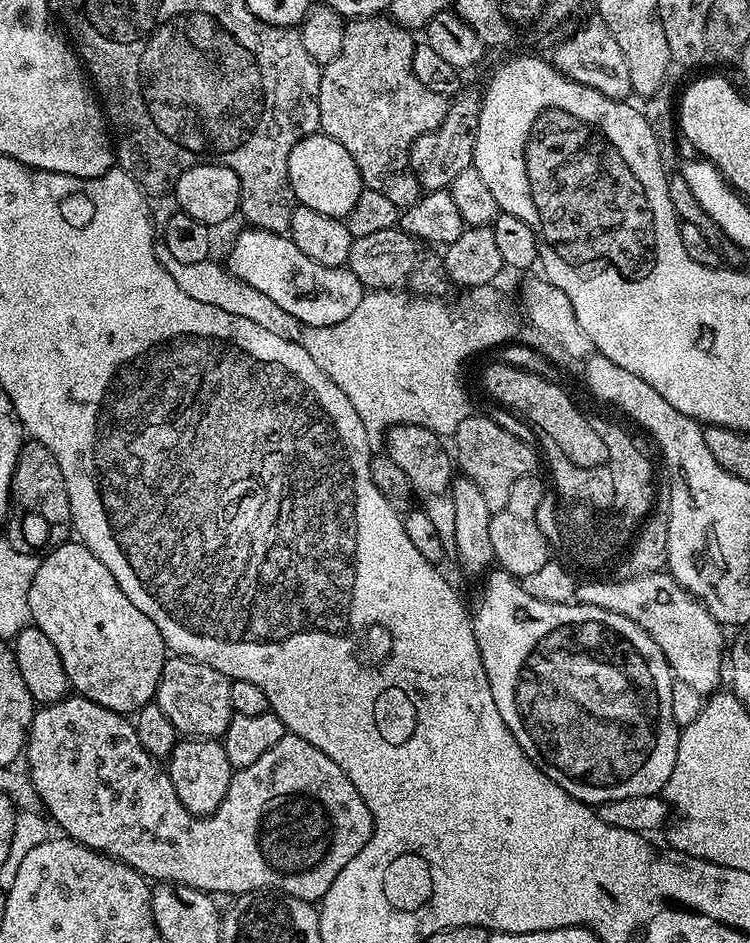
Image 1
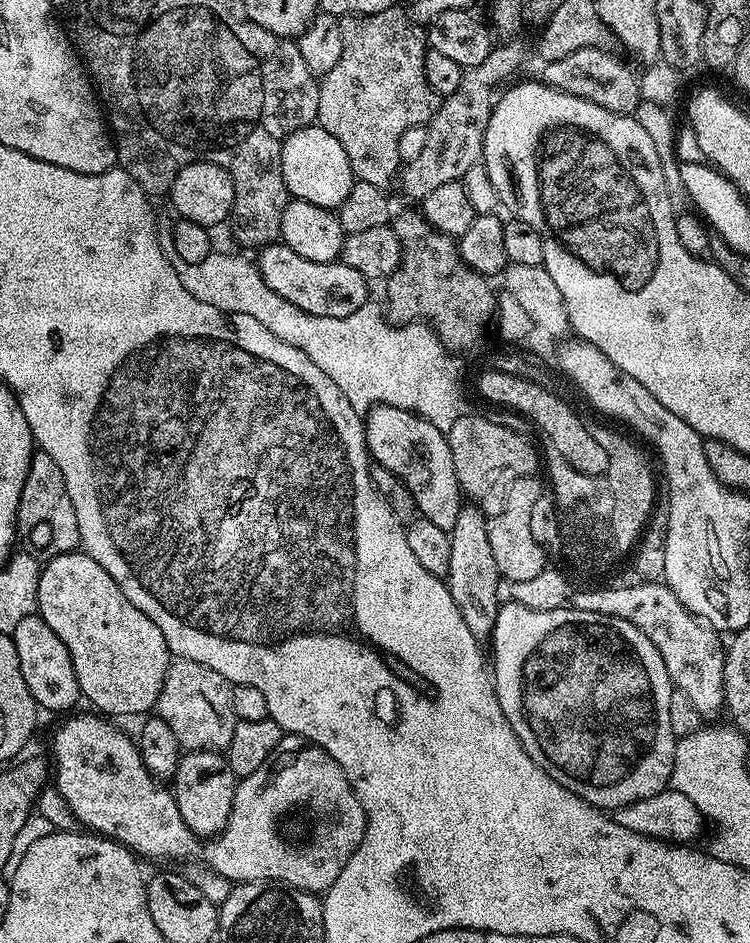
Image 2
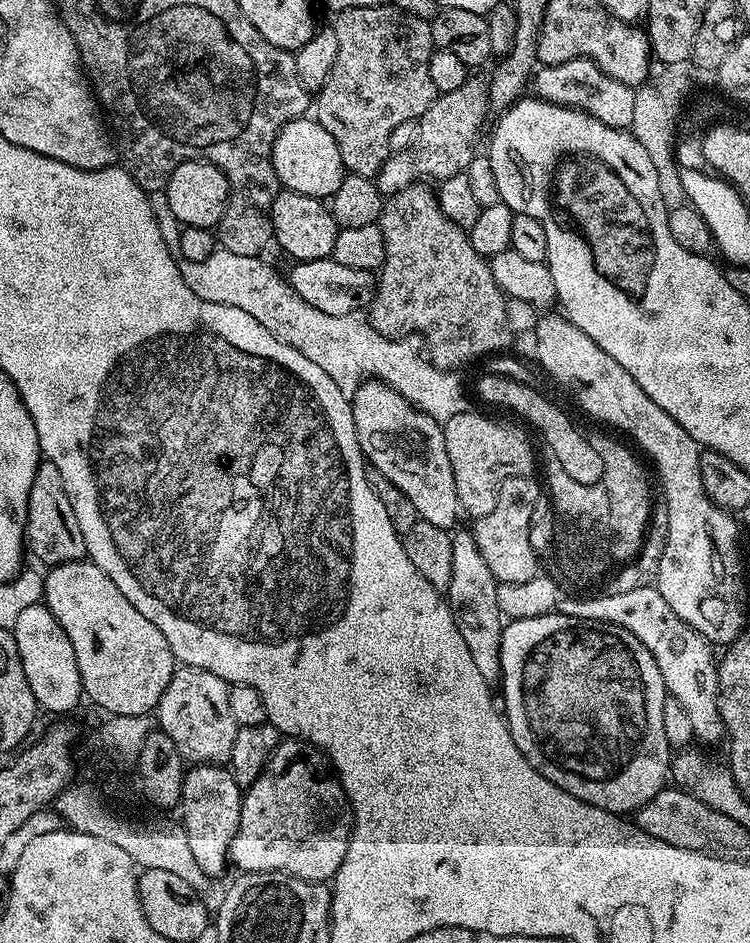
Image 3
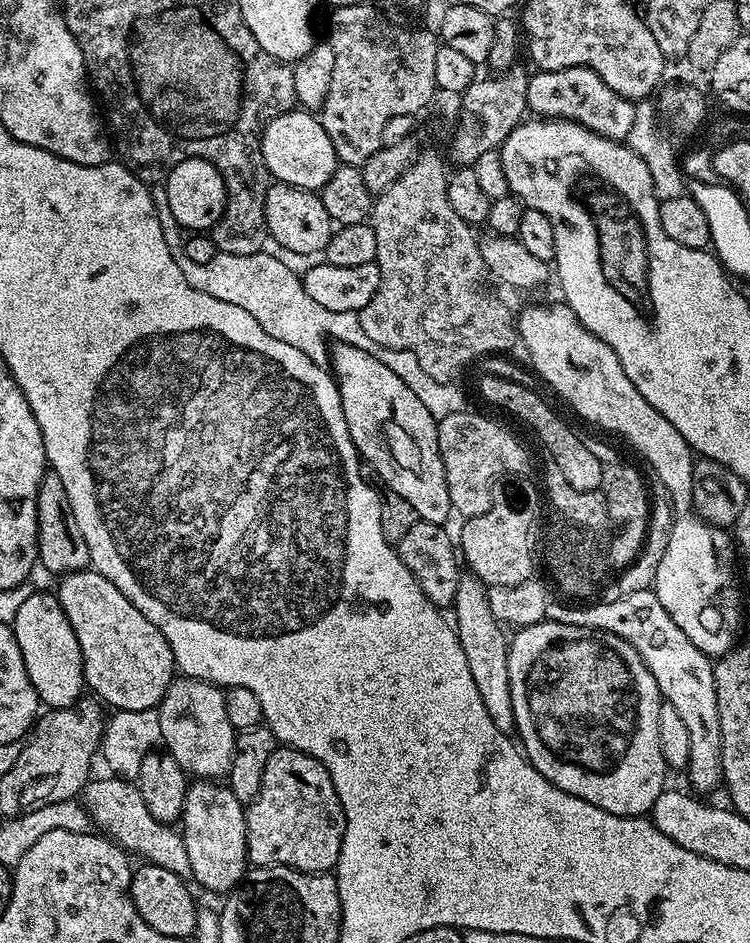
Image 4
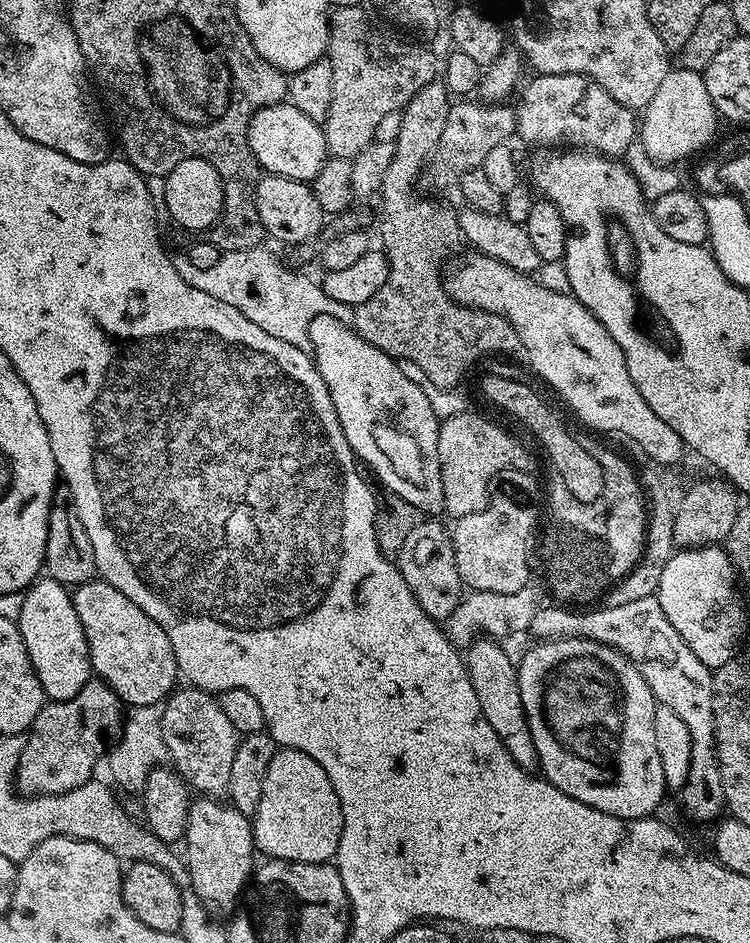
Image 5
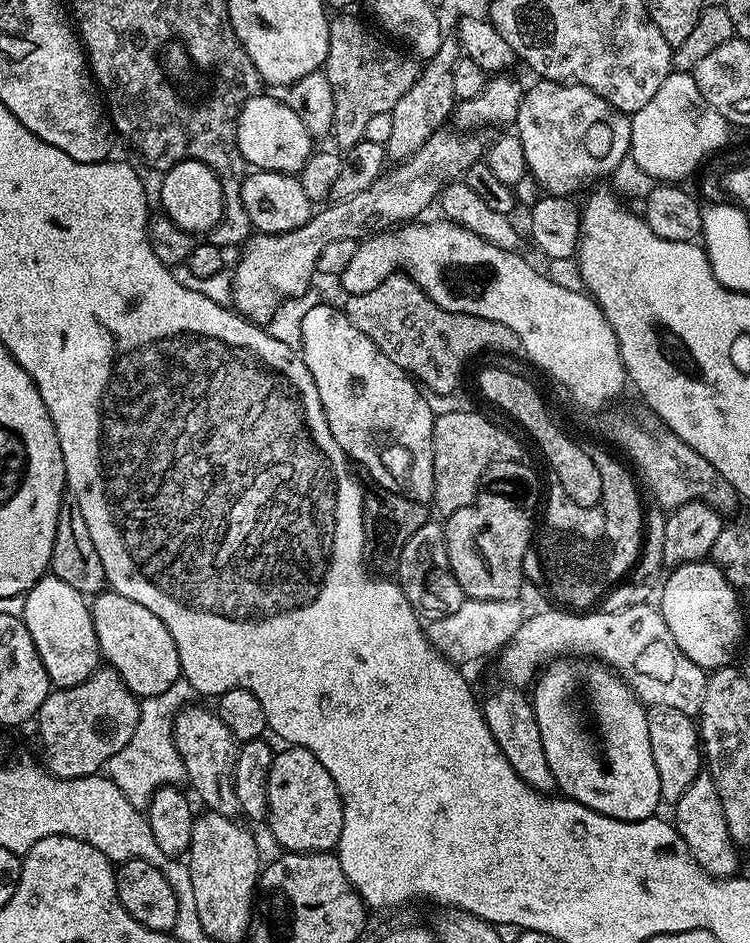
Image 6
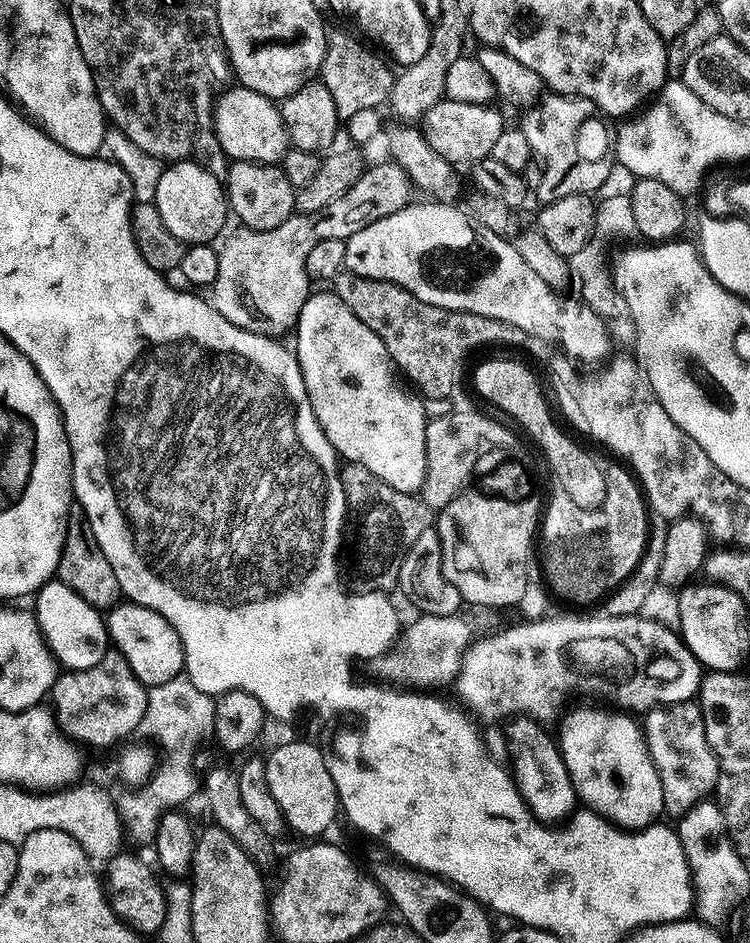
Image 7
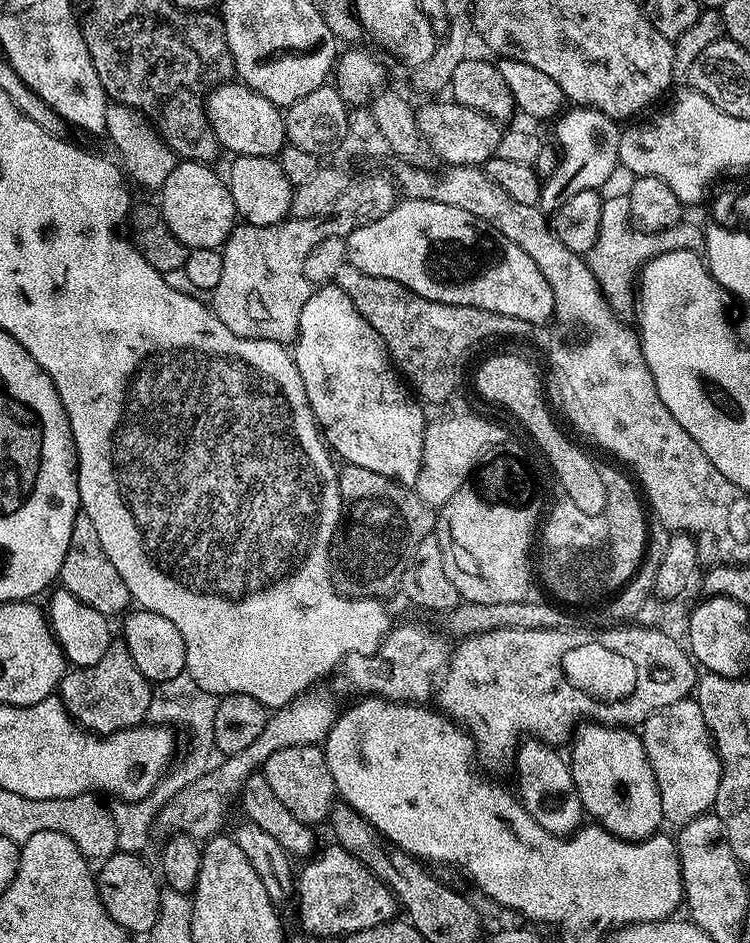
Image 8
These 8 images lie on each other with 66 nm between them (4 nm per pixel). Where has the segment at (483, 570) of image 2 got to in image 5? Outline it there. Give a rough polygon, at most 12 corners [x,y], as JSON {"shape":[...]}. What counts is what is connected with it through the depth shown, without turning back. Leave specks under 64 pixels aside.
{"shape":[[501,641],[467,645],[470,686],[520,768],[537,767],[517,661]]}

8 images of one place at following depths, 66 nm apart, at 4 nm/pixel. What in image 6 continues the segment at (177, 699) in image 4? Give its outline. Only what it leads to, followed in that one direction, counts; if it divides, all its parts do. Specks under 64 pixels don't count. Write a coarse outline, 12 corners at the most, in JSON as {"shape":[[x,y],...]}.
{"shape":[[211,707],[172,721],[187,783],[207,811],[241,815],[238,741]]}

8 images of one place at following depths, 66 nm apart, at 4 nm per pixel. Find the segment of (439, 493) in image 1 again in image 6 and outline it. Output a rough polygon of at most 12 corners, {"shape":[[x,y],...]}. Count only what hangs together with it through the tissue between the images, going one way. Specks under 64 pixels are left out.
{"shape":[[339,307],[299,351],[334,442],[379,487],[434,494],[421,385]]}

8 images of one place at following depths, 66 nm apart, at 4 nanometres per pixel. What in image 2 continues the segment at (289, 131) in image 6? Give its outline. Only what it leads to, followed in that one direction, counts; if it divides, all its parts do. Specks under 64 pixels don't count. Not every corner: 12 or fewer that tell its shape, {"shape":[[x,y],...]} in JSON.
{"shape":[[319,126],[284,139],[289,197],[333,210],[354,183],[342,142]]}

